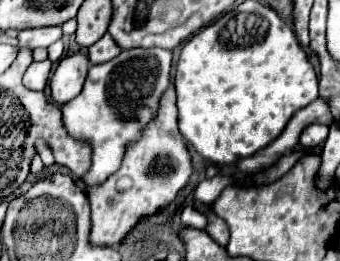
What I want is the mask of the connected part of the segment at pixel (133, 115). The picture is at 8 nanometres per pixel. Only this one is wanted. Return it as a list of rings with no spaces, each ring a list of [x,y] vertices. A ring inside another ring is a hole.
[[[161,48],[123,50],[117,58],[89,68],[81,94],[61,106],[67,132],[93,146],[93,164],[83,176],[85,184],[101,184],[119,170],[127,144],[137,140],[141,128],[155,118],[159,98],[169,84],[169,70],[171,52]]]

